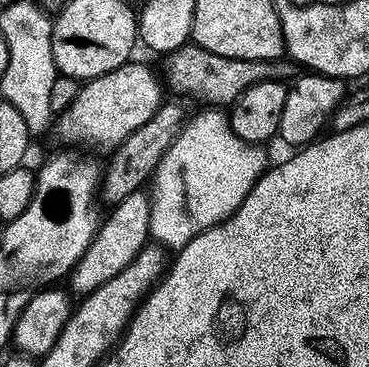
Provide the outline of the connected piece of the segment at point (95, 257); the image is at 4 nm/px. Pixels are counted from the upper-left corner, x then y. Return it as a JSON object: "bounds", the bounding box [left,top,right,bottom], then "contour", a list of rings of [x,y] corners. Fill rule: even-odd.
{"bounds":[69,191,151,295],"contour":[[[140,191],[129,195],[112,209],[115,210],[108,217],[106,214],[102,218],[99,229],[95,232],[95,238],[89,243],[89,247],[85,247],[81,259],[77,259],[77,263],[71,268],[69,280],[72,294],[86,295],[101,287],[101,283],[109,283],[109,279],[120,273],[135,258],[135,254],[148,244],[151,214],[146,192]]]}

